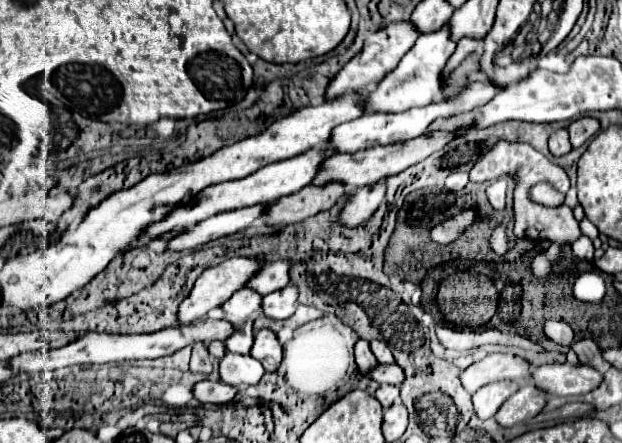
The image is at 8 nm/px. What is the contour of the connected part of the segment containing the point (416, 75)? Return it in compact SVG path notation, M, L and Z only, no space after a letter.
M443 26L439 32L431 32L431 34L421 34L415 42L415 46L403 56L403 60L399 62L399 66L389 72L377 86L377 90L373 90L367 98L369 98L369 112L401 112L401 110L409 110L409 108L417 108L417 106L427 106L429 102L433 102L433 98L441 96L441 76L443 76L443 68L449 62L449 58L453 56L455 44L449 40L449 30L447 26Z

